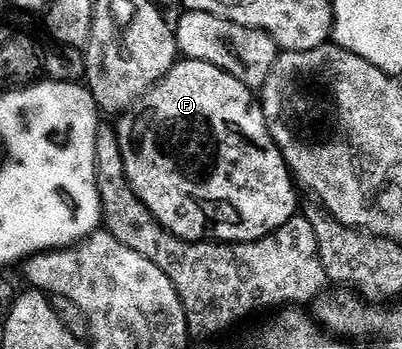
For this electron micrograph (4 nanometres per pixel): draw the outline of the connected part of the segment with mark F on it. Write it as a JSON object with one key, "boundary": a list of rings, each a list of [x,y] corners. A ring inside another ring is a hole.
{"boundary":[[[182,58],[167,73],[166,77],[150,90],[145,97],[144,103],[138,109],[140,109],[138,117],[131,124],[117,125],[116,128],[118,144],[122,148],[122,161],[126,167],[126,177],[129,178],[130,185],[135,194],[140,198],[140,202],[144,202],[146,209],[172,235],[179,236],[182,240],[192,240],[195,242],[210,241],[224,244],[247,244],[248,242],[263,240],[264,237],[272,235],[273,232],[278,232],[292,217],[299,215],[299,189],[296,187],[295,177],[292,175],[289,166],[286,165],[283,149],[278,149],[280,147],[279,141],[274,140],[268,130],[268,122],[264,118],[264,110],[255,89],[249,88],[244,82],[240,82],[240,78],[220,70],[220,66],[212,66],[212,62],[196,62],[195,60]],[[210,203],[223,204],[224,207],[231,208],[234,212],[213,212],[210,208],[198,208],[198,204]]]}

